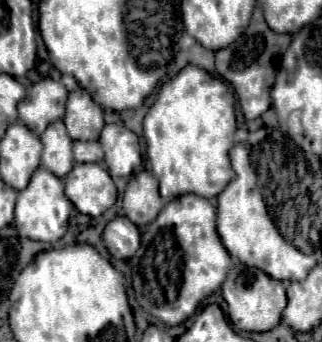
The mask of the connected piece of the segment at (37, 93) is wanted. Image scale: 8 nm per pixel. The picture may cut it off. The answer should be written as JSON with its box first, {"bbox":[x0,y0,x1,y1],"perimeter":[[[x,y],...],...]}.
{"bbox":[19,77,67,135],"perimeter":[[[45,77],[27,89],[27,97],[19,103],[19,121],[29,127],[29,131],[41,135],[49,123],[65,115],[67,89]]]}

